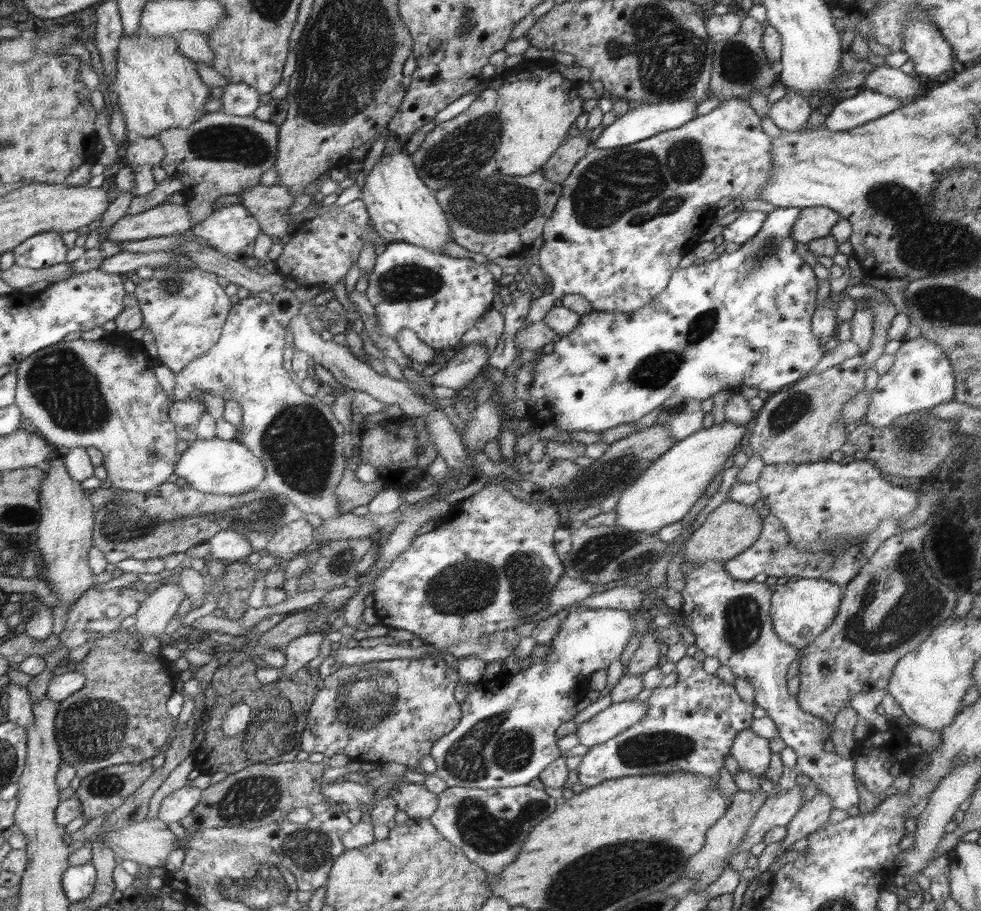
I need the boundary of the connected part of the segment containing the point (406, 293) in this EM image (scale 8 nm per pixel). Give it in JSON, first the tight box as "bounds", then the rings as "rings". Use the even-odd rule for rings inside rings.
{"bounds":[365,242,497,354],"rings":[[[408,242],[386,243],[384,252],[376,256],[371,273],[365,296],[376,309],[380,335],[396,339],[404,329],[410,329],[418,335],[422,343],[446,354],[459,348],[464,334],[493,308],[496,298],[497,282],[486,263],[478,263],[468,258],[450,257],[443,252],[426,250],[422,246],[414,246]]]}

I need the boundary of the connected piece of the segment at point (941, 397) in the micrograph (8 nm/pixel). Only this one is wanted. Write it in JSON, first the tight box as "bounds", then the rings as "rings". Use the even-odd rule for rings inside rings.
{"bounds":[866,337,955,428],"rings":[[[923,337],[902,341],[894,355],[894,365],[889,372],[878,377],[876,388],[870,393],[866,424],[874,428],[886,428],[902,415],[928,411],[955,400],[955,374],[945,352],[944,348]]]}

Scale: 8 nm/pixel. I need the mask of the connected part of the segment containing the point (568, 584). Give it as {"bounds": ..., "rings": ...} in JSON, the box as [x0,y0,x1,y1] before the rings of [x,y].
{"bounds":[549,576,596,608],"rings":[[[564,576],[556,583],[549,596],[552,608],[567,608],[576,605],[596,593],[594,583]]]}

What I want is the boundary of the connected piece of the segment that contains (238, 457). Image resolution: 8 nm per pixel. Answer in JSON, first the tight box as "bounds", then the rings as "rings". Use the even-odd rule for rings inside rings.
{"bounds":[176,439,266,495],"rings":[[[197,439],[189,443],[180,462],[176,465],[176,474],[190,483],[192,487],[206,494],[241,495],[263,486],[266,480],[266,467],[263,459],[243,443],[233,440]]]}

